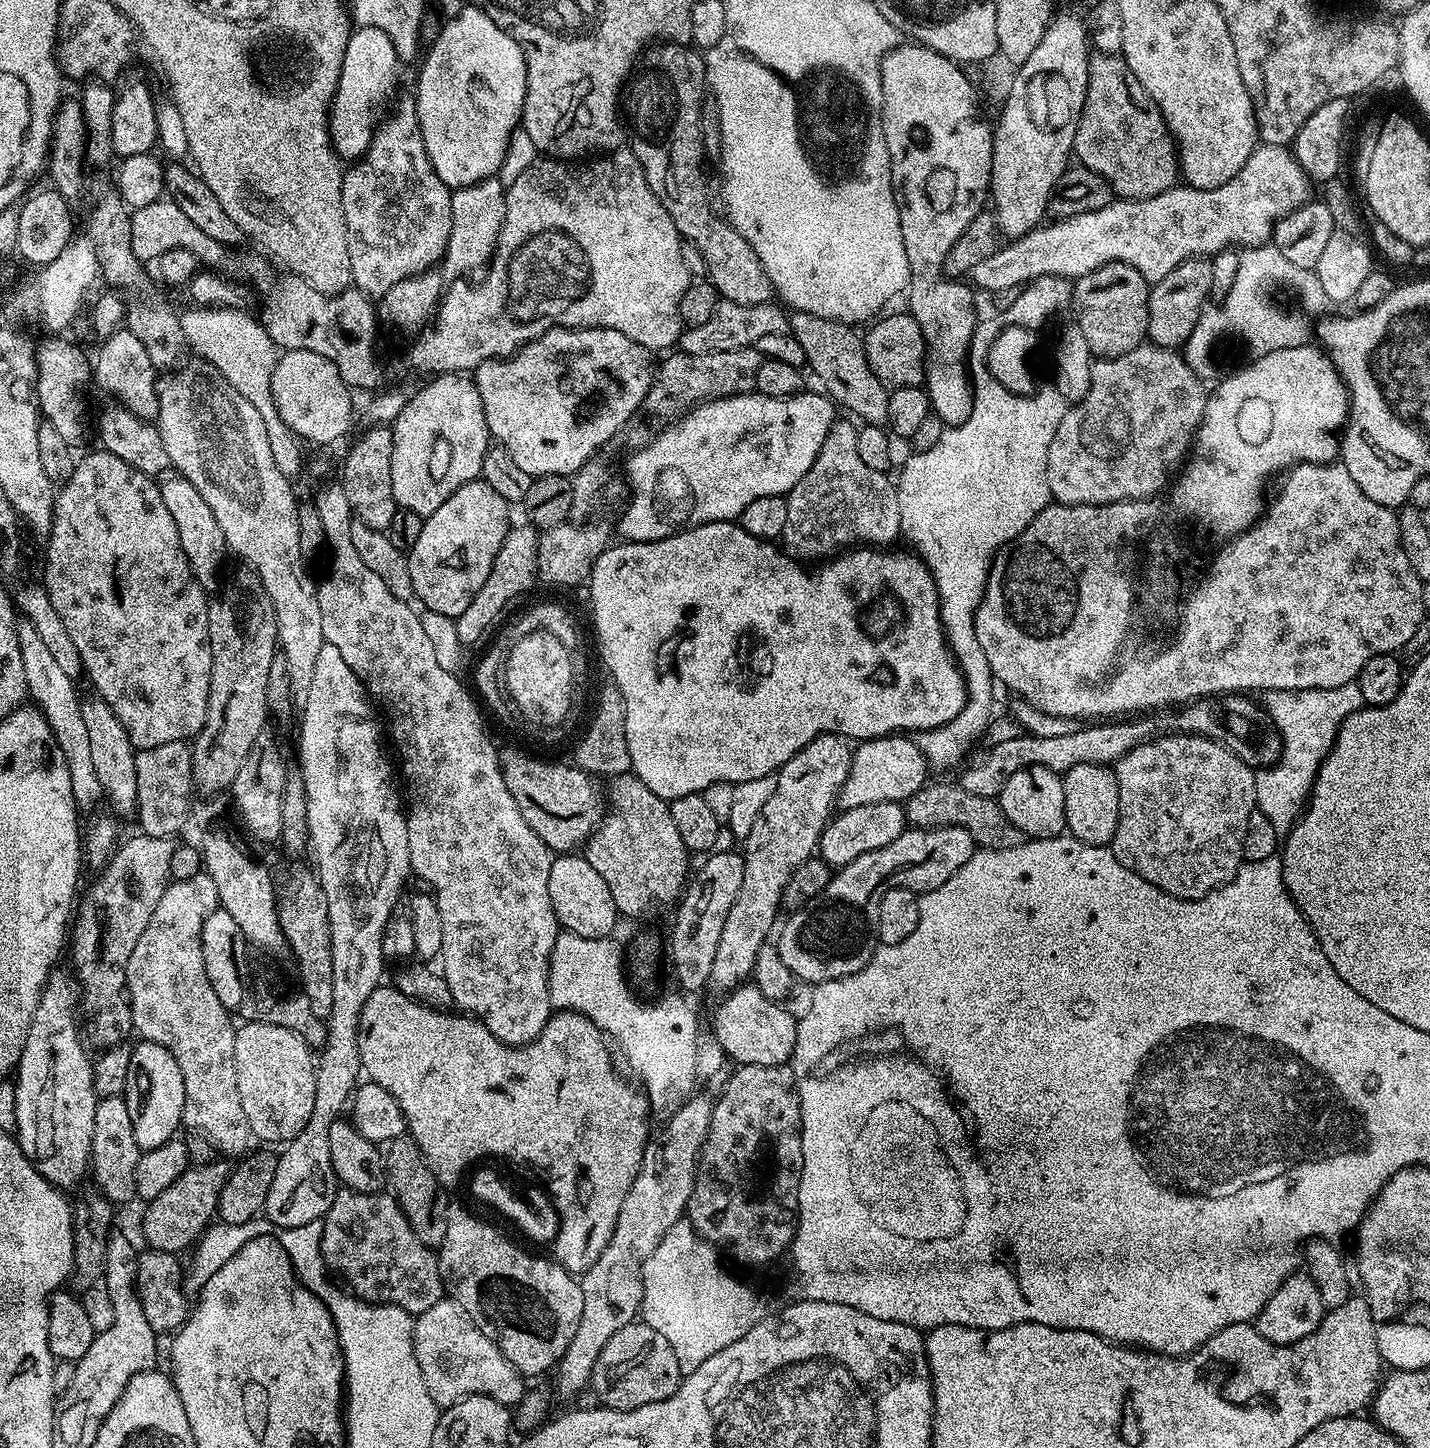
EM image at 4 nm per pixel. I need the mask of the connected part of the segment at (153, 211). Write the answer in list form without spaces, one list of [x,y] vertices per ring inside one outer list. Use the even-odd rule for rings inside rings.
[[[152,198],[147,202],[141,203],[140,208],[131,213],[130,222],[130,245],[134,248],[134,254],[143,262],[156,262],[162,254],[166,254],[175,248],[185,248],[190,250],[190,254],[196,256],[201,265],[207,266],[212,270],[224,270],[231,262],[233,254],[223,244],[204,234],[198,226],[190,222],[185,211],[179,208],[177,201],[172,198]]]

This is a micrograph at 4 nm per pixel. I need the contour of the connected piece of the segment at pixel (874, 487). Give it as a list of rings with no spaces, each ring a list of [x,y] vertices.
[[[833,423],[826,442],[820,447],[818,458],[796,485],[786,493],[786,526],[782,537],[787,555],[797,561],[832,558],[841,550],[853,546],[888,546],[892,539],[901,535],[900,494],[896,485],[885,473],[870,470],[858,454],[857,429],[848,424]]]

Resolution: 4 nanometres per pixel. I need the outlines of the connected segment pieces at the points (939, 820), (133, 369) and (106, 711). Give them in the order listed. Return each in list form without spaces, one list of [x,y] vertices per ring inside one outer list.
[[[929,783],[906,801],[906,811],[911,827],[939,828],[942,824],[957,824],[972,833],[980,848],[1017,848],[1026,840],[1024,832],[1013,826],[993,797],[970,794],[958,786]]]
[[[127,328],[116,329],[103,339],[103,344],[94,356],[92,380],[97,386],[114,394],[123,407],[128,407],[140,419],[151,421],[159,410],[157,392],[157,372],[150,360],[144,344],[137,331]]]
[[[99,698],[91,699],[85,699],[80,709],[82,719],[86,721],[86,734],[90,734],[90,759],[94,761],[94,772],[98,774],[101,786],[105,790],[107,803],[112,803],[111,811],[117,817],[131,817],[135,813],[138,798],[138,770],[136,769],[138,749],[128,737],[126,726],[122,726],[118,714],[110,710],[108,703]]]

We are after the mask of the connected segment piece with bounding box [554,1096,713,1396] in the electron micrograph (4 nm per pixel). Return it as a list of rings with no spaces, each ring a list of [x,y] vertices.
[[[692,1096],[672,1117],[668,1125],[660,1134],[660,1141],[653,1143],[651,1148],[644,1153],[644,1161],[626,1194],[626,1202],[622,1202],[622,1210],[618,1214],[618,1222],[614,1226],[614,1234],[602,1250],[598,1262],[590,1266],[579,1277],[578,1283],[582,1290],[582,1318],[578,1322],[578,1330],[566,1350],[566,1354],[560,1359],[560,1363],[554,1369],[556,1376],[556,1388],[564,1396],[576,1396],[583,1388],[589,1387],[594,1362],[598,1362],[598,1354],[622,1326],[633,1323],[641,1311],[640,1303],[644,1297],[644,1261],[652,1255],[663,1236],[668,1233],[668,1228],[674,1226],[685,1215],[688,1203],[694,1190],[696,1181],[696,1168],[700,1164],[700,1152],[704,1149],[704,1143],[710,1130],[712,1121],[711,1099],[704,1096]]]

